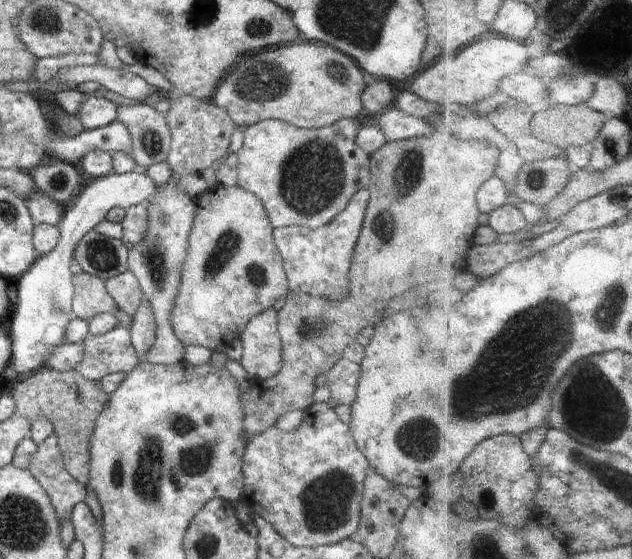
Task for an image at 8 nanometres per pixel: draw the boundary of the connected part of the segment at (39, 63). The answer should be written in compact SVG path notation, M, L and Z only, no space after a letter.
M68 53L68 55L58 55L58 57L46 57L36 59L36 79L42 83L47 83L56 75L56 71L66 69L66 67L96 66L100 60L100 55L88 53Z

